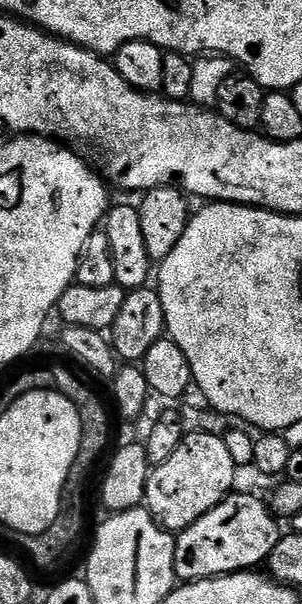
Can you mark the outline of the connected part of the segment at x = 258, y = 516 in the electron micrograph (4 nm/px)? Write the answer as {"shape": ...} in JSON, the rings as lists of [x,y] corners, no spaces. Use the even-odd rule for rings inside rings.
{"shape":[[[239,495],[229,501],[231,504],[226,516],[218,520],[219,509],[213,508],[204,514],[204,518],[192,522],[192,526],[177,533],[174,542],[175,577],[182,582],[209,580],[211,576],[228,576],[231,572],[254,570],[265,565],[276,546],[280,529],[279,521],[267,501],[265,504],[262,500],[265,499],[257,495]]]}

